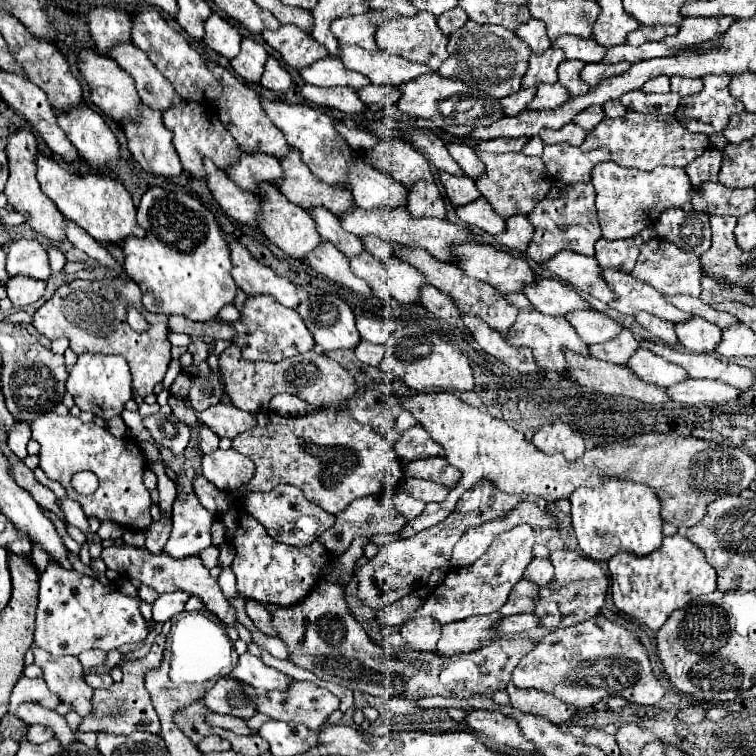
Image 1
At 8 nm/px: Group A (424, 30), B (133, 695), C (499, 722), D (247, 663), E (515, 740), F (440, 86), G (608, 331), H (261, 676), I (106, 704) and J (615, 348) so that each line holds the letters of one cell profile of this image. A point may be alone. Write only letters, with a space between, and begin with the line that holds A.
A
B I
C E
D H
F
G
J

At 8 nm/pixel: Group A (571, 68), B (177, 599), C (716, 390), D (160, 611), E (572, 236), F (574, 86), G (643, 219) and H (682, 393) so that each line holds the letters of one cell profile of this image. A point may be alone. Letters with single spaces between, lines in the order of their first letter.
A F
B D
C H
E
G

